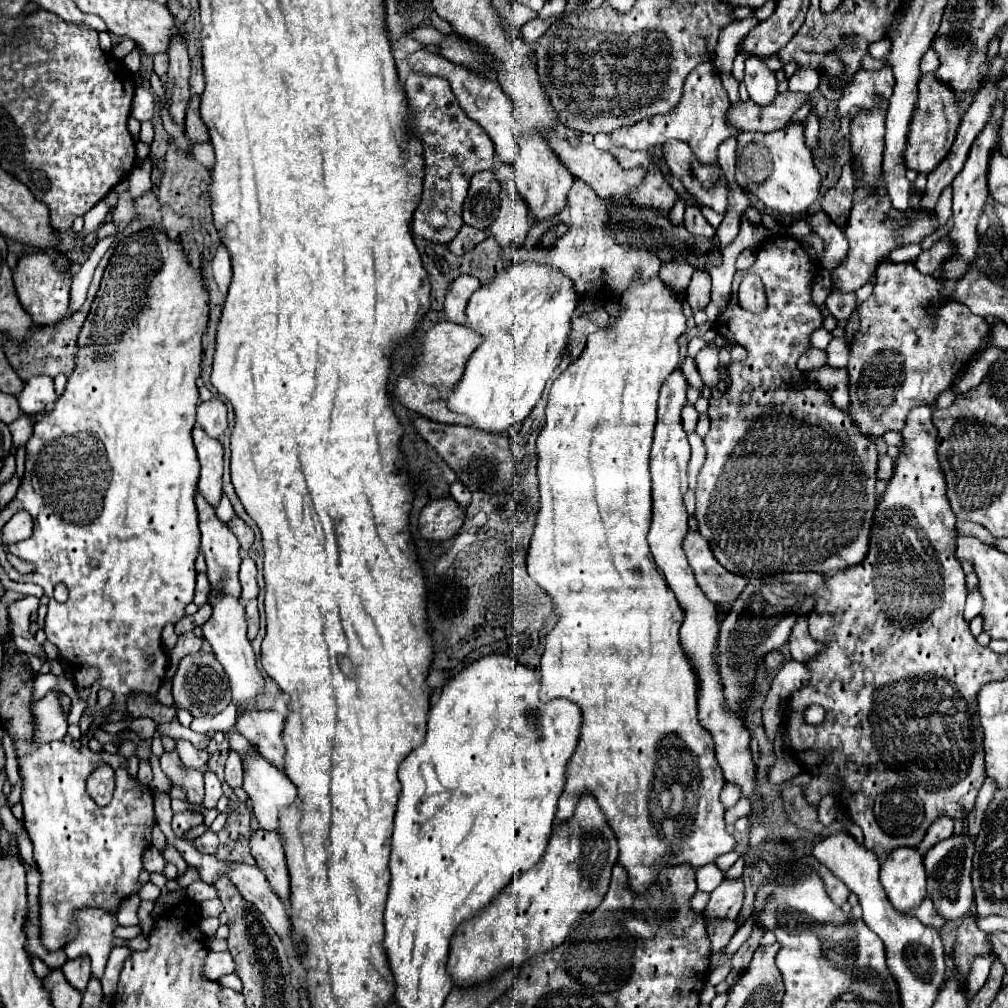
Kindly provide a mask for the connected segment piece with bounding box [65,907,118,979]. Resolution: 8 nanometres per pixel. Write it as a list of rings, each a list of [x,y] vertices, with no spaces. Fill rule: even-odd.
[[[79,909],[75,911],[75,925],[77,935],[67,943],[65,953],[67,959],[75,959],[79,955],[89,955],[91,971],[97,979],[103,977],[103,969],[107,957],[113,949],[113,931],[117,927],[114,913],[107,913],[103,909]]]

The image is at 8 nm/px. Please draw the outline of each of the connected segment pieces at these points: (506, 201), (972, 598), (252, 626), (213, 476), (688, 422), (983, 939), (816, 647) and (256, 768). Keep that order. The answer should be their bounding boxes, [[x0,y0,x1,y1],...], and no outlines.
[[491,163,529,247],[964,589,983,622],[245,599,259,641],[193,427,223,505],[683,403,699,433],[955,919,991,973],[789,617,825,661],[243,745,297,831]]

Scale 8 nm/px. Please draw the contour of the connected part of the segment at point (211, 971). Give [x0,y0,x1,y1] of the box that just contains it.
[203,951,235,981]

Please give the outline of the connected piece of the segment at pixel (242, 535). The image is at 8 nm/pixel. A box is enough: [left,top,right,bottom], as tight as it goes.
[229,515,255,551]

